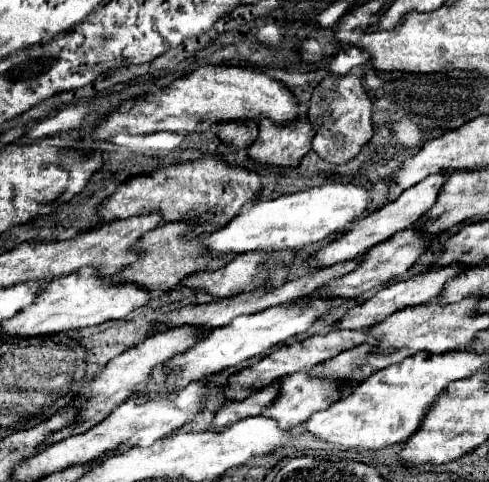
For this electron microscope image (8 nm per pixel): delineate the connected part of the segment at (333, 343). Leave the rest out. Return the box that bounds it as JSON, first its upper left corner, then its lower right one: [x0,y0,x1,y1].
[225,329,369,401]

